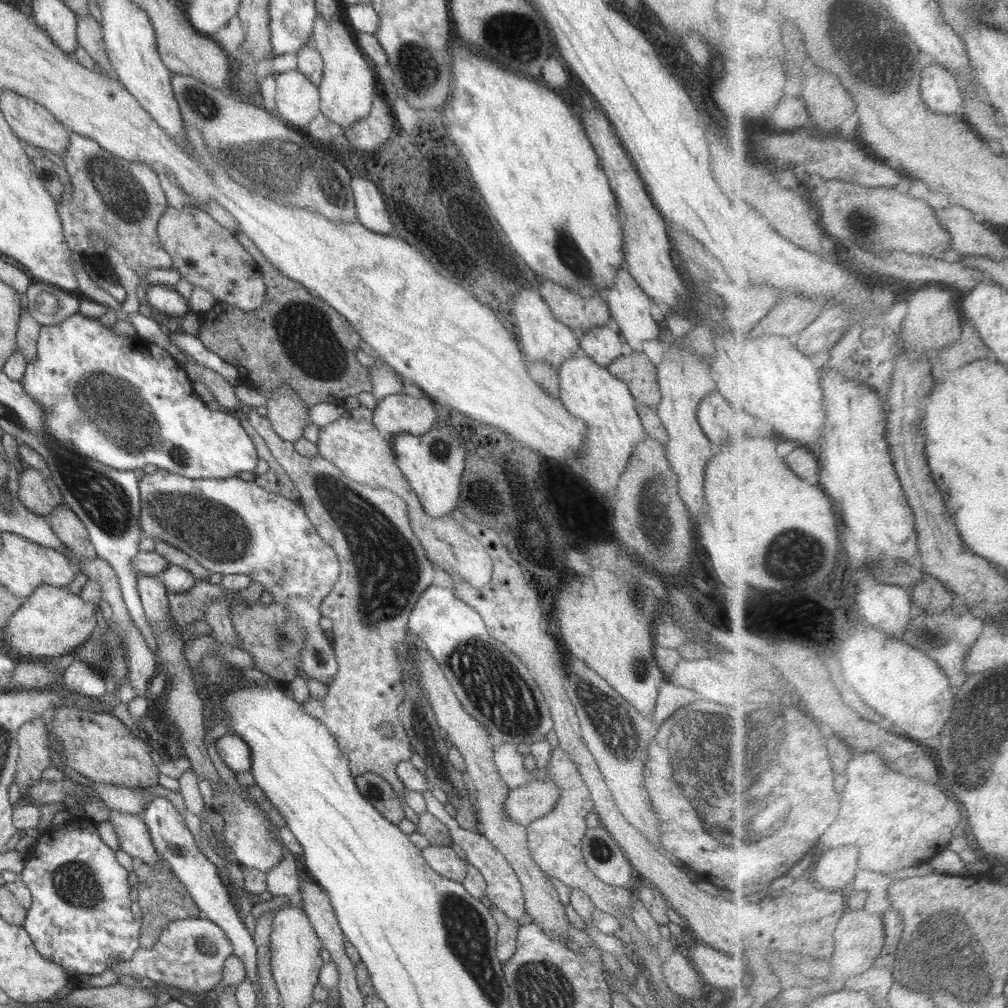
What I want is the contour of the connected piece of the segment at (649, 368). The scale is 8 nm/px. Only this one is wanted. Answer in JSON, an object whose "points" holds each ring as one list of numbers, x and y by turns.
{"points":[[631,350,629,353,610,362,606,368,615,378,622,380,629,387,632,396,638,402,636,404,637,412,647,437,654,438,666,446,669,439,656,409,657,404,661,401,661,393,657,384,657,368,652,364,650,358,643,352]]}

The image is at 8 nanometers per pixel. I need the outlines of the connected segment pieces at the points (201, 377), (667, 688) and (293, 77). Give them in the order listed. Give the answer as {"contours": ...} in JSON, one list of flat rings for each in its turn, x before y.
{"contours":[[[197,363,185,364,184,370,192,383,200,382,210,389,214,395,214,400,220,403,222,409,239,413,242,402,236,397,232,384,224,377]],[[664,680,659,688,656,708,654,708,654,712,649,719,654,723,662,724,664,720,671,718,681,707,694,702,696,698,698,698,696,692]],[[301,72,276,74,275,81,280,119,292,128,306,132,308,123,321,112,318,86]]]}

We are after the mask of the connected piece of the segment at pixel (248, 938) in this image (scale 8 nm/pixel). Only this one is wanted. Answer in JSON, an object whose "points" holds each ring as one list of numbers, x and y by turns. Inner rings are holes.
{"points":[[160,796,154,797,152,801,148,801,141,817,148,827,149,836,157,855,170,864,171,871,186,888,197,908,206,914,207,920,216,923,225,932,228,940,232,943,233,954,242,961,245,978,252,981,252,986,259,993,261,985,257,974,257,946,252,934,244,925,243,916,232,904,228,890,219,878,220,870,199,850,183,816,169,799]]}

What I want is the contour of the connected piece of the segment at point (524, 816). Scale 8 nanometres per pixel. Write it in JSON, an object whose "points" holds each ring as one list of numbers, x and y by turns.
{"points":[[536,779,509,791,504,800,508,817,522,826,546,816,558,800,558,785,552,779]]}

